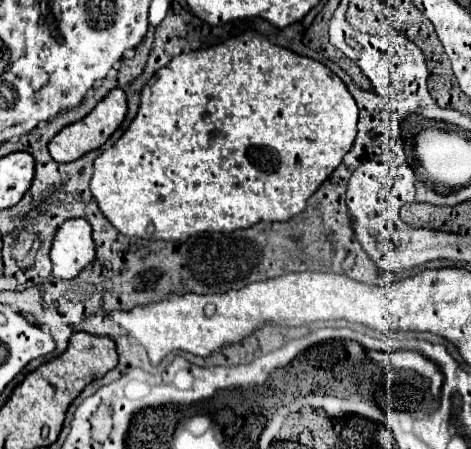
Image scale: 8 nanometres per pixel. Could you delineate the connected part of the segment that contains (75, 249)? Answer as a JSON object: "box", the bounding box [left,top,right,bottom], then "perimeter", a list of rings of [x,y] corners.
{"box":[50,218,96,280],"perimeter":[[[84,218],[66,220],[52,242],[50,258],[54,264],[52,274],[62,280],[76,278],[94,258],[96,248],[92,242],[92,228]]]}

